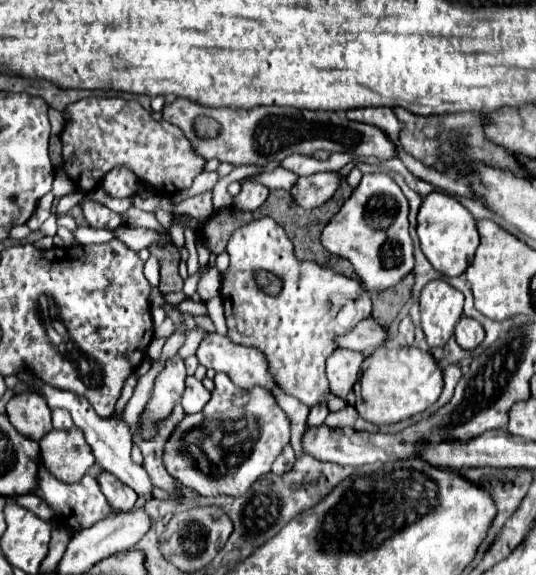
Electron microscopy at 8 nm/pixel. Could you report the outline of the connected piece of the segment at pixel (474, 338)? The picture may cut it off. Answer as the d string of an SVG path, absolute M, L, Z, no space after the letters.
M460 318L460 322L456 324L456 330L454 330L454 336L456 336L456 342L460 348L474 350L484 340L484 328L480 322L476 322L472 318Z

